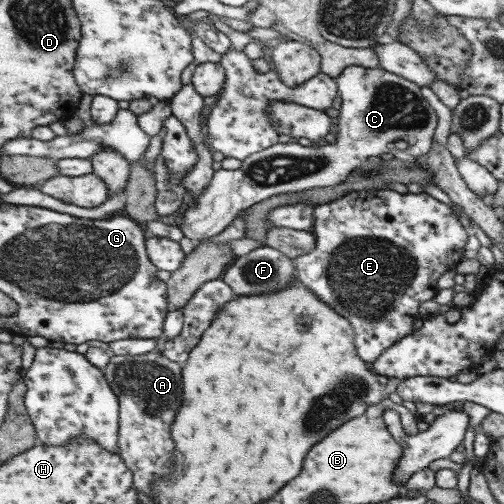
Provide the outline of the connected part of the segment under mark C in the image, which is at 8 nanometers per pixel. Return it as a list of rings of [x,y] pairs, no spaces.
[[[361,65],[346,66],[335,78],[339,85],[341,106],[337,117],[337,133],[319,145],[312,147],[309,143],[294,140],[290,143],[277,143],[274,147],[249,156],[242,161],[237,170],[218,170],[211,180],[210,187],[204,190],[198,203],[187,208],[179,225],[184,236],[191,242],[198,243],[208,239],[223,230],[239,216],[239,212],[247,211],[256,204],[268,198],[310,190],[310,188],[336,186],[348,178],[350,172],[358,166],[364,166],[369,156],[392,154],[399,160],[413,159],[429,152],[438,116],[420,94],[420,86],[393,74],[377,68],[363,68]]]

